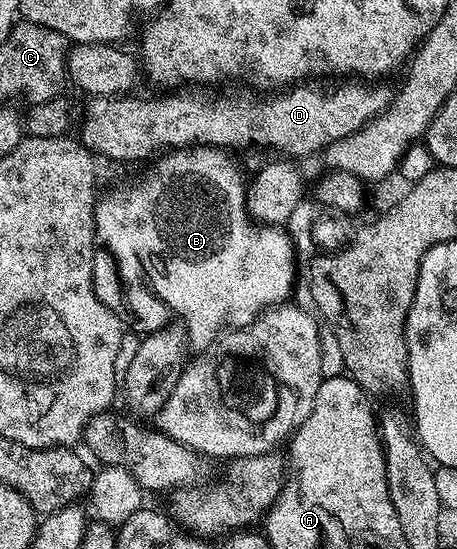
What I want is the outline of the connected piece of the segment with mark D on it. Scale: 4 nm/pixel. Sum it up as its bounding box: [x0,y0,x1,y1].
[79,81,394,163]

